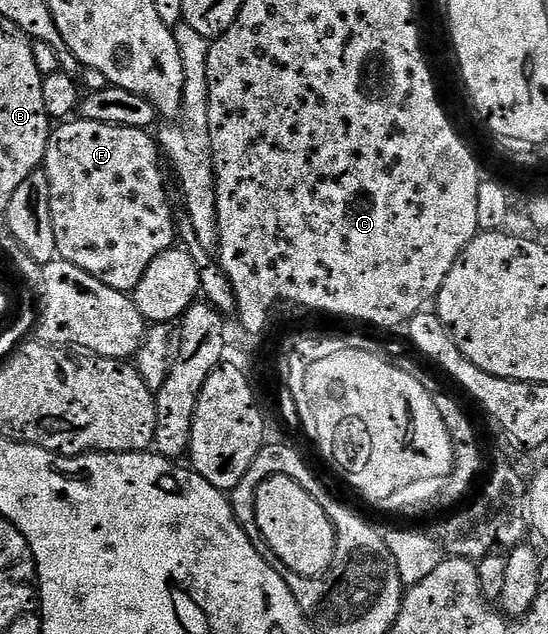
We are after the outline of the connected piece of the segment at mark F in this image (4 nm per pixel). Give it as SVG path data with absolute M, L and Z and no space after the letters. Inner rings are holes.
M84 117L55 125L46 145L44 169L48 176L58 258L76 264L76 268L96 276L108 288L133 292L136 284L140 284L140 276L148 272L148 264L176 242L176 210L170 207L162 164L164 168L155 135L145 129L94 123Z

